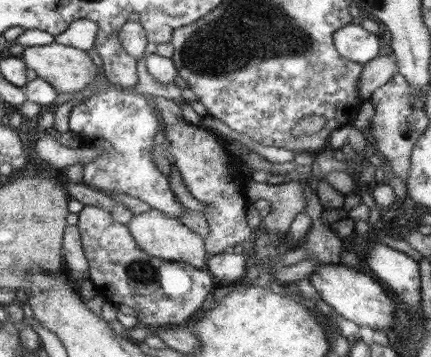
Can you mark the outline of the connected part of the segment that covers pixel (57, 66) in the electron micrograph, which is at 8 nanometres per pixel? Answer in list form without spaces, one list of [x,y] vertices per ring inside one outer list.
[[[56,41],[49,45],[25,47],[19,57],[29,69],[37,73],[37,77],[46,80],[56,88],[58,93],[77,92],[92,84],[97,77],[97,66],[87,56],[83,49],[73,48],[71,45],[58,44]]]

